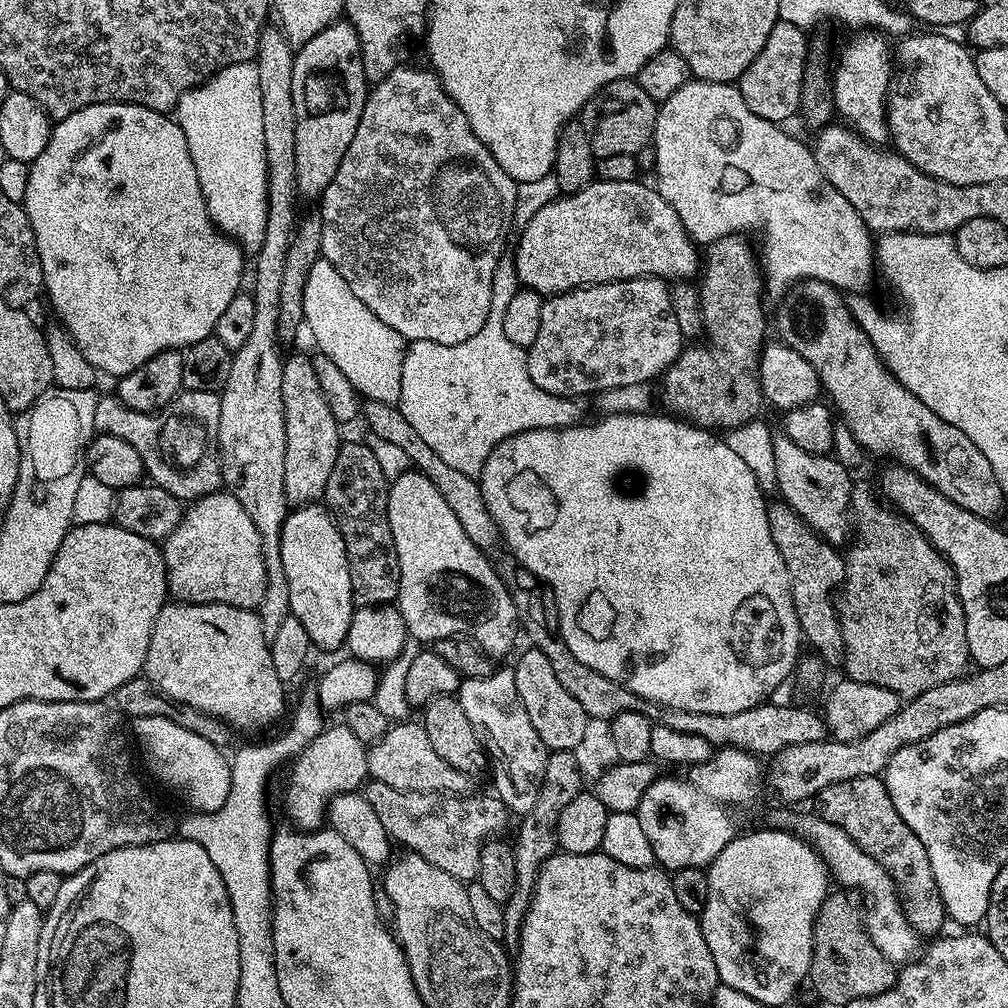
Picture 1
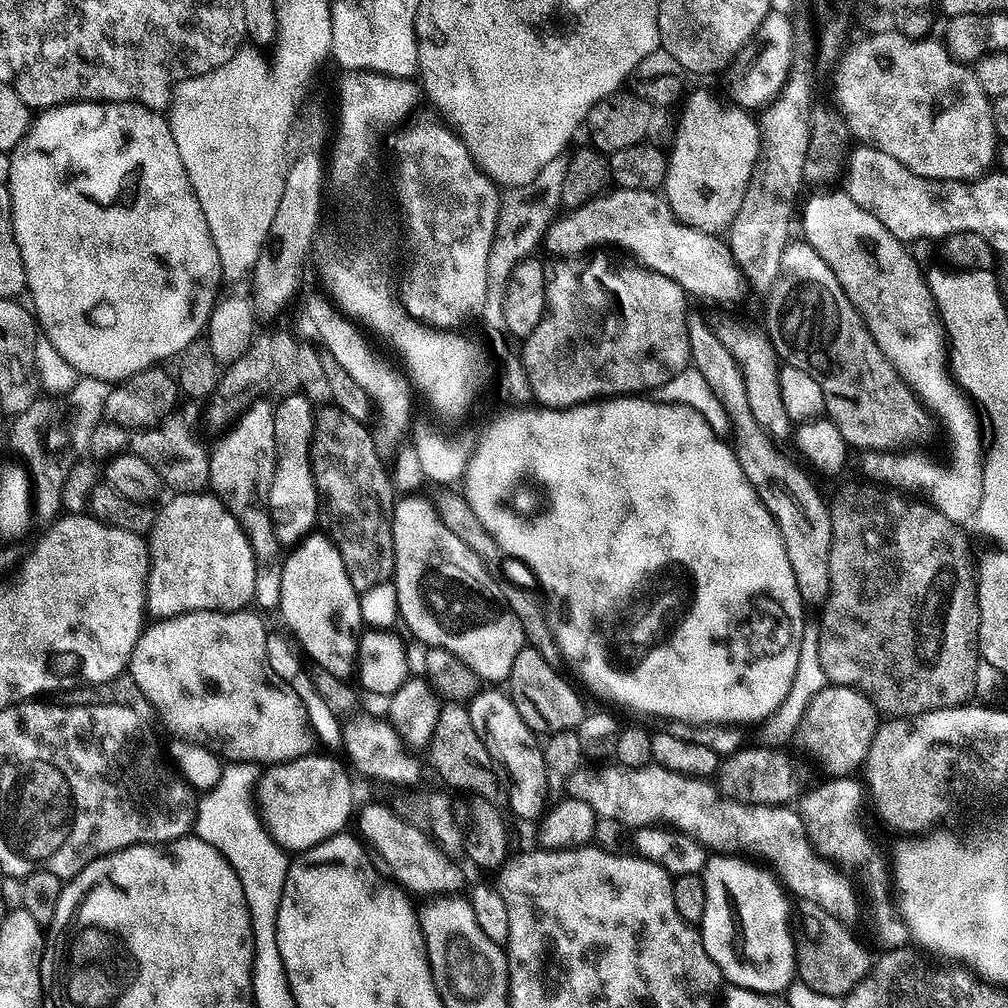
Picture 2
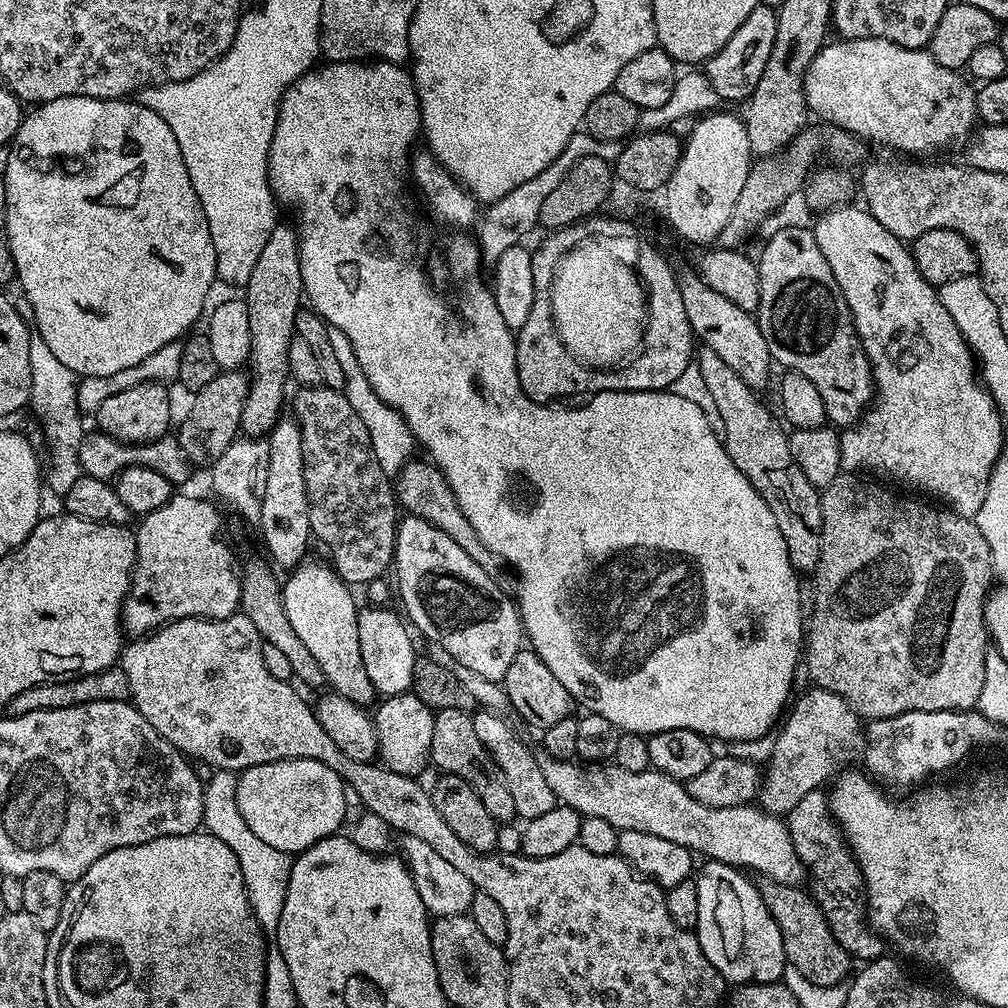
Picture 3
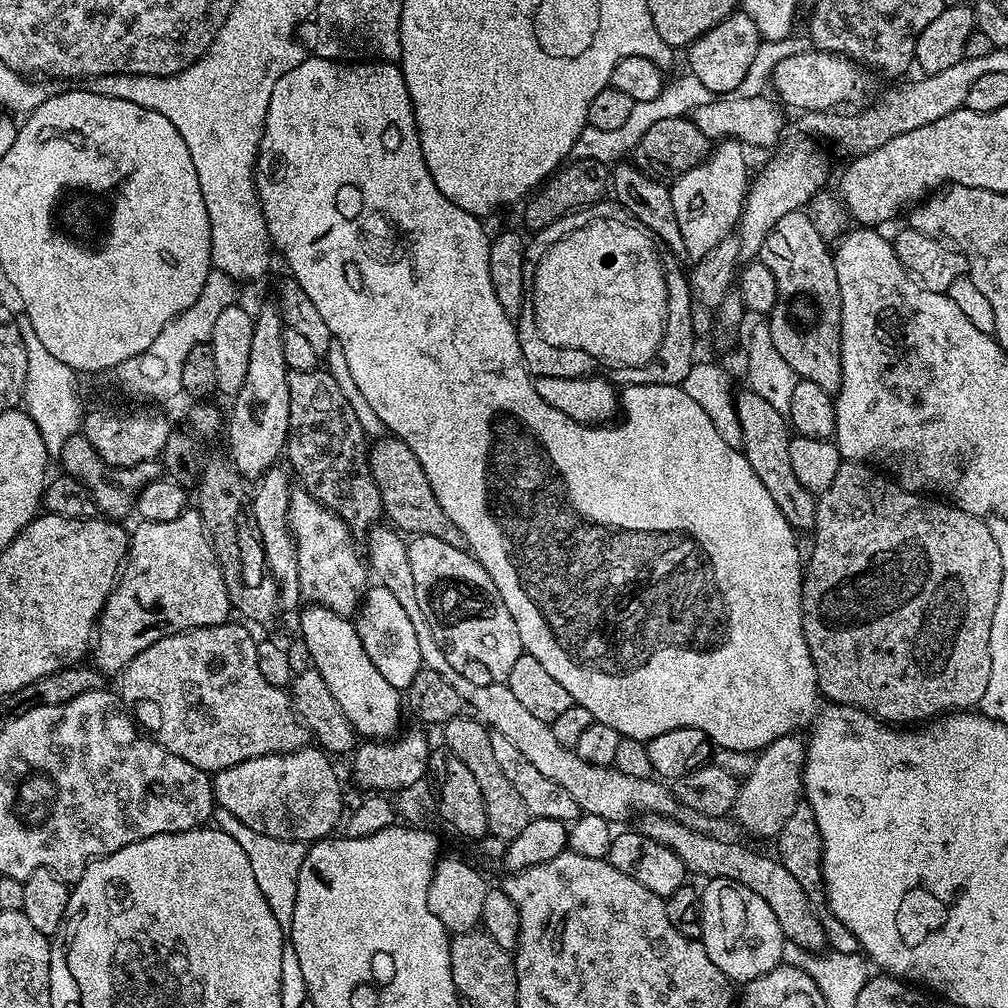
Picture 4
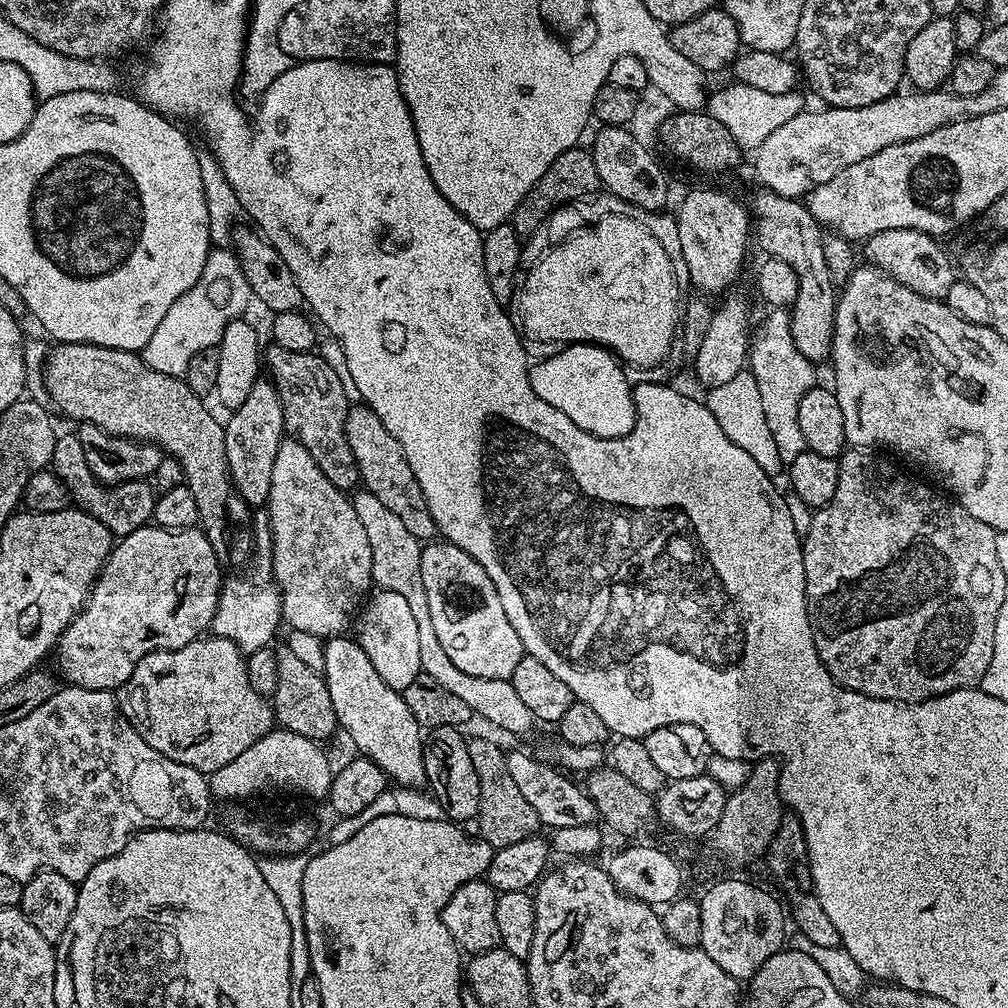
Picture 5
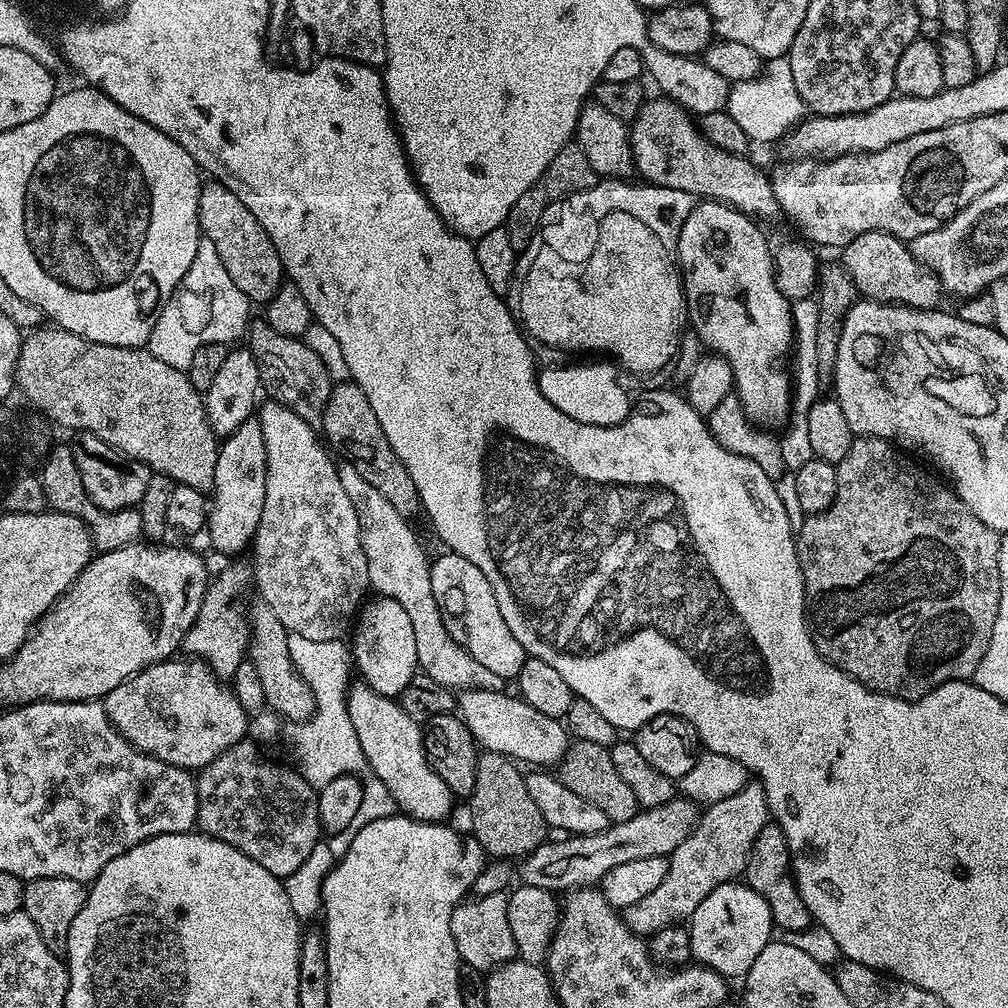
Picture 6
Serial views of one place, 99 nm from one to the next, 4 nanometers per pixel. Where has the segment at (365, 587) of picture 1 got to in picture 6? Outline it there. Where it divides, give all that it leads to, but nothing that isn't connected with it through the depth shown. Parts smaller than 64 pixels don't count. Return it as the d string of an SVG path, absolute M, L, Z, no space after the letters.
M267 322L259 323L254 326L252 324L247 329L246 347L256 360L263 391L265 393L268 391L267 395L282 406L294 410L294 414L298 414L298 418L302 418L307 424L315 425L317 422L323 421L324 411L328 405L334 381L331 374L326 370L326 366L322 366L322 358L318 358L318 354L314 354L314 350L310 350L310 346L304 343L303 339L287 336L286 334L278 334L278 330L274 330Z

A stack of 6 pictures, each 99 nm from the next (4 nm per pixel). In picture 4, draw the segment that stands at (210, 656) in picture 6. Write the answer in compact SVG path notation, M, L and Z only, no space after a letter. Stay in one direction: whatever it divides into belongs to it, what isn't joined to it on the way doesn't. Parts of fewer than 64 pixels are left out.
M273 466L264 471L264 475L255 481L252 497L252 513L254 522L258 526L258 534L262 538L264 560L268 563L274 582L280 588L280 607L299 609L302 604L300 583L298 582L298 558L296 557L296 543L288 525L288 511L292 497L293 481L287 467Z

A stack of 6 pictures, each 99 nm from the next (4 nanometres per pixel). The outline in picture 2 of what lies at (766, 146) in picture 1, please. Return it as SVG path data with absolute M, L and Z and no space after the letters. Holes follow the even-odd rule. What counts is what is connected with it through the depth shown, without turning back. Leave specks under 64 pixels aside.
M691 92L687 93L683 101L684 109L680 112L680 121L672 136L672 147L667 153L668 169L664 175L662 192L672 213L684 224L703 232L720 234L725 231L730 214L742 206L742 198L752 180L752 169L760 157L760 125L751 111L723 99L720 101L712 92ZM816 190L812 197L808 200L808 205L804 208L804 232L803 235L810 241L812 249L818 253L826 262L826 266L830 266L830 270L834 270L834 278L838 278L838 282L842 286L842 290L846 294L846 298L860 311L860 316L864 320L865 326L870 330L870 334L874 338L874 342L878 342L878 350L882 350L882 354L886 354L886 358L894 366L894 370L898 370L898 374L912 387L912 391L920 397L921 404L933 413L937 421L944 423L944 428L948 431L952 438L952 444L956 450L956 468L954 470L942 470L932 464L927 464L924 460L914 460L912 458L902 458L898 454L889 454L886 452L864 452L861 455L860 468L865 472L867 479L877 486L883 486L889 490L895 490L901 494L911 494L916 498L923 498L933 508L939 510L942 514L946 514L946 518L953 524L963 525L963 520L971 521L975 517L980 499L982 498L982 474L984 473L984 461L982 459L982 442L978 440L978 428L971 414L960 404L956 398L957 389L949 382L948 368L946 365L946 337L943 332L943 325L940 322L935 304L931 300L931 296L927 291L925 279L922 277L922 268L916 265L916 260L907 252L905 241L894 238L894 234L890 234L890 230L886 230L886 226L882 226L882 222L878 222L878 218L874 218L874 214L870 214L866 210L862 210L862 206L858 206L858 202L854 202L854 198L850 198L848 193L843 190L837 192L824 192L828 190Z

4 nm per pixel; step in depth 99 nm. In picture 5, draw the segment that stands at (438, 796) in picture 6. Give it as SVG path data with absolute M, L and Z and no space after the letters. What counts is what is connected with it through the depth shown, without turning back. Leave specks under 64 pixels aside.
M347 635L329 636L323 643L322 675L330 702L334 702L334 714L342 732L344 728L353 746L360 751L357 753L374 761L393 785L423 789L426 781L422 729L414 714L410 714L410 706L406 706L403 695L382 680L355 639Z

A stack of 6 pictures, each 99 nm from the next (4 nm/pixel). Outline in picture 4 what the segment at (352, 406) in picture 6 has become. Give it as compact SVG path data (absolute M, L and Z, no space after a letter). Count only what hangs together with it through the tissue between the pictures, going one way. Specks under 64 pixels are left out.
M395 438L377 439L369 447L368 461L374 486L378 486L378 494L382 498L383 515L391 527L409 537L442 538L442 542L450 546L467 549L468 543L462 530L458 530L458 526L454 526L454 522L446 518L442 506L438 506L438 498L434 498L434 490L430 490L426 470L422 470L422 462L414 458L414 450L410 450L406 442Z

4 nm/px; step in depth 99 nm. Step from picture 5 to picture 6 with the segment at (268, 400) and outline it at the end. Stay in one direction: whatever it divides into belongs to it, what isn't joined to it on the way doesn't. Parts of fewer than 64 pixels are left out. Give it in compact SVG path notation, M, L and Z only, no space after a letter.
M253 418L242 422L242 426L223 437L220 444L218 462L214 462L214 486L206 525L209 542L228 558L243 553L240 551L243 548L245 551L256 538L262 506L266 506L266 438L262 438L259 419Z

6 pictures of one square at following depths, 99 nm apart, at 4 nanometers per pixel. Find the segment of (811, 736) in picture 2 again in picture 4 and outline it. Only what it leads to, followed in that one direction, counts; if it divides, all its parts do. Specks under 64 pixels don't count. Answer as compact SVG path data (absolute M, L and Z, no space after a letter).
M799 735L783 736L770 742L757 755L750 774L740 780L736 805L731 815L752 836L774 838L782 830L786 818L794 814L794 806L801 803L804 786L805 741Z

